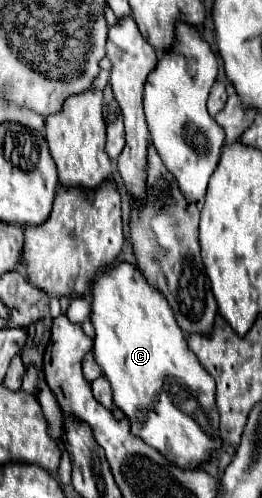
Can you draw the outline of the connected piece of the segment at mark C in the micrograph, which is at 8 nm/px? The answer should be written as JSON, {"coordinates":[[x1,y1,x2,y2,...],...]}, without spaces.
{"coordinates":[[117,263,113,269,97,275,91,291,91,307,91,323,95,327,93,353,103,375,111,383,113,403,131,421,133,435,141,437,149,447,161,451,169,463,183,469,195,469,207,463,223,449,215,405,215,383,213,377,201,367,197,357,189,351,185,333,177,327,169,303,165,303,163,295,145,281,135,265]]}

